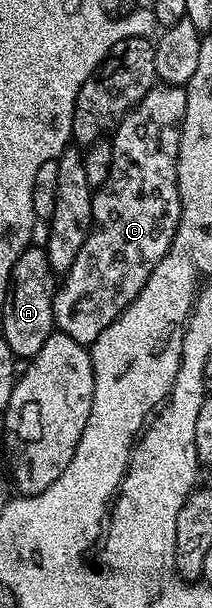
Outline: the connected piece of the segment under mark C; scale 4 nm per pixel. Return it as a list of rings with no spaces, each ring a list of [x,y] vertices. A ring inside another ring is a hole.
[[[156,84],[147,92],[144,100],[137,102],[131,110],[118,119],[118,127],[112,131],[112,162],[110,174],[107,176],[106,182],[94,190],[94,199],[92,200],[92,220],[94,224],[90,227],[90,235],[84,240],[80,252],[76,252],[76,260],[72,260],[72,268],[66,270],[64,275],[64,281],[66,283],[63,286],[61,283],[54,291],[55,327],[61,333],[72,336],[72,340],[83,344],[91,344],[90,342],[94,341],[94,343],[97,343],[109,331],[106,329],[109,326],[111,329],[117,323],[119,314],[130,305],[132,300],[136,300],[136,296],[144,288],[148,276],[156,268],[156,264],[160,264],[160,260],[168,252],[168,248],[176,236],[176,228],[180,224],[180,212],[182,211],[182,201],[180,200],[180,192],[178,191],[178,164],[180,161],[180,151],[184,137],[184,123],[187,113],[188,94],[183,87]]]

